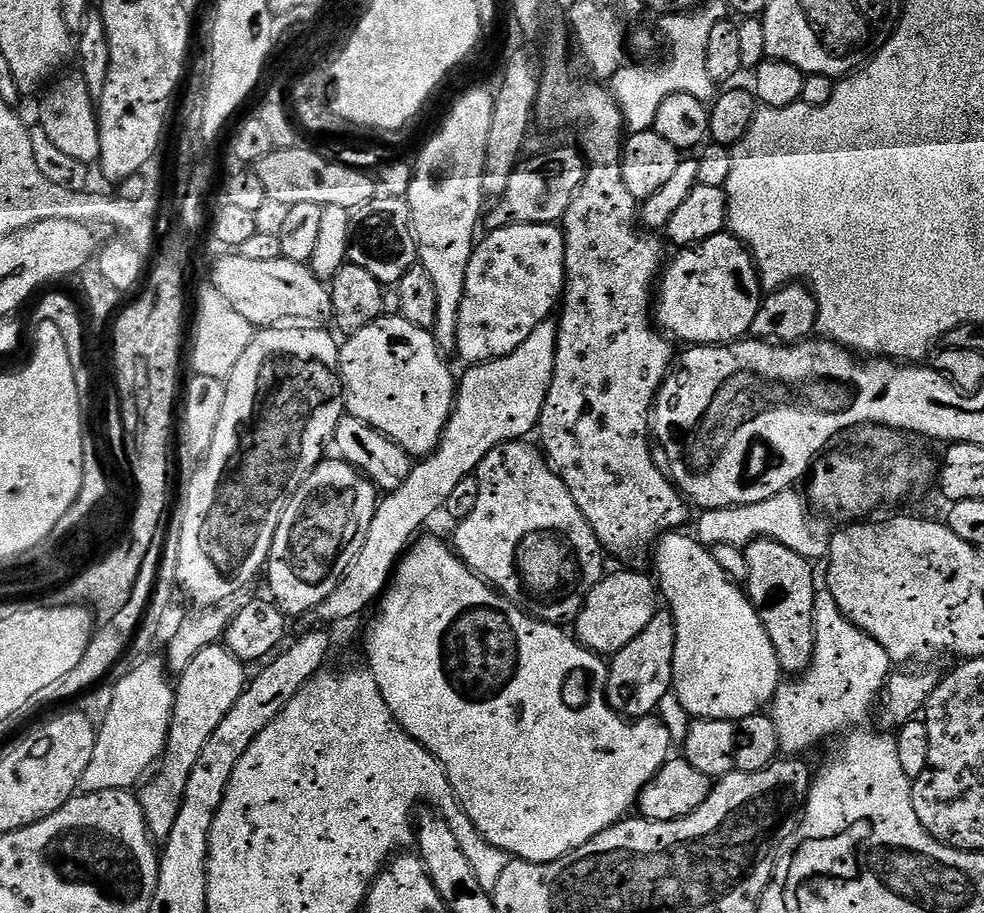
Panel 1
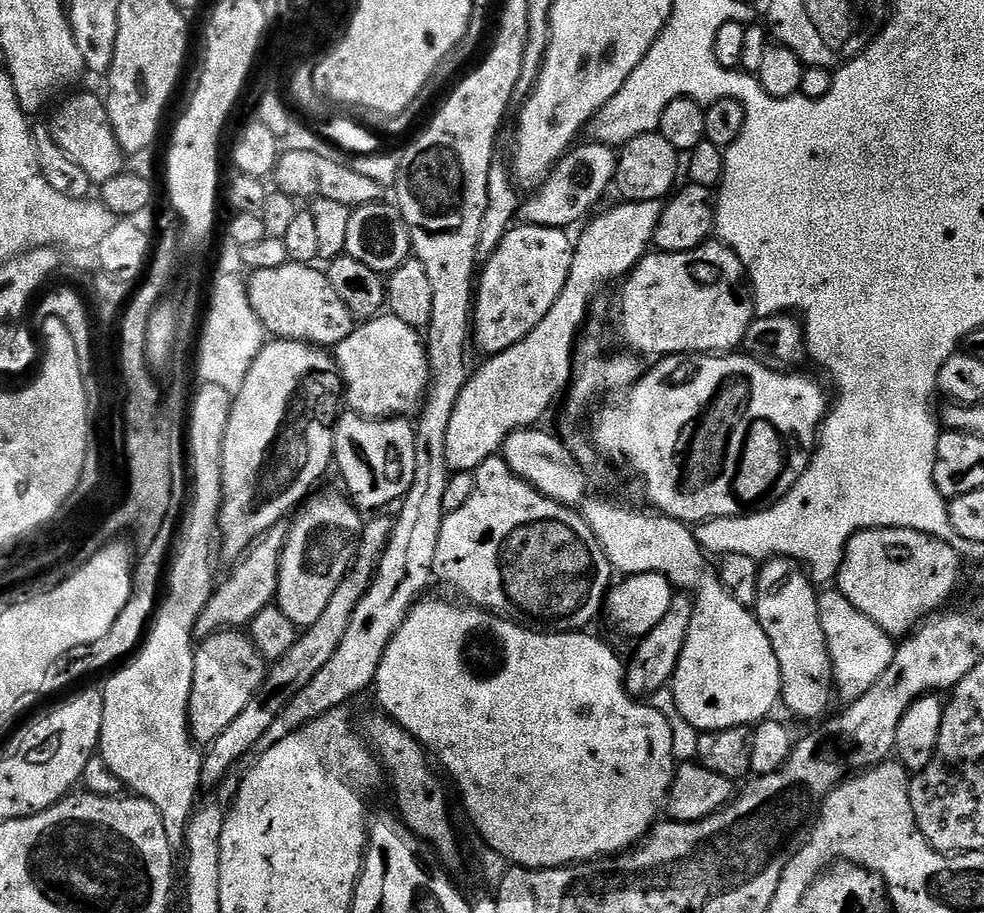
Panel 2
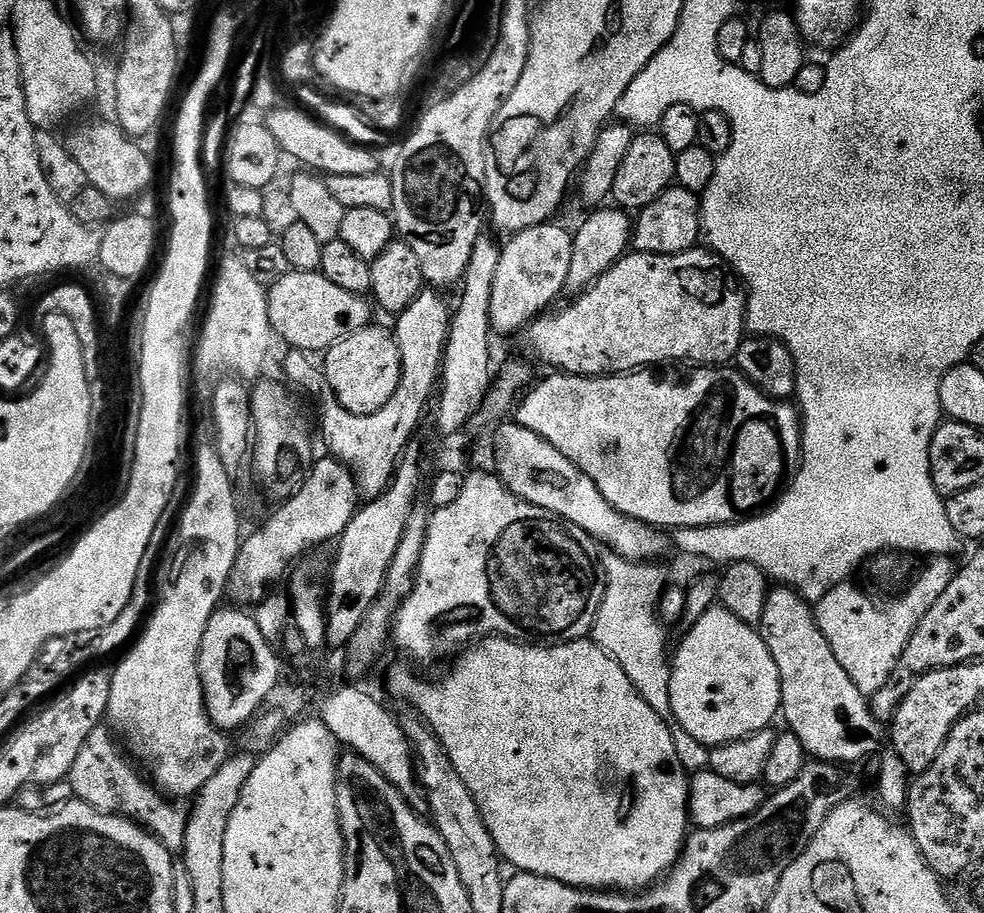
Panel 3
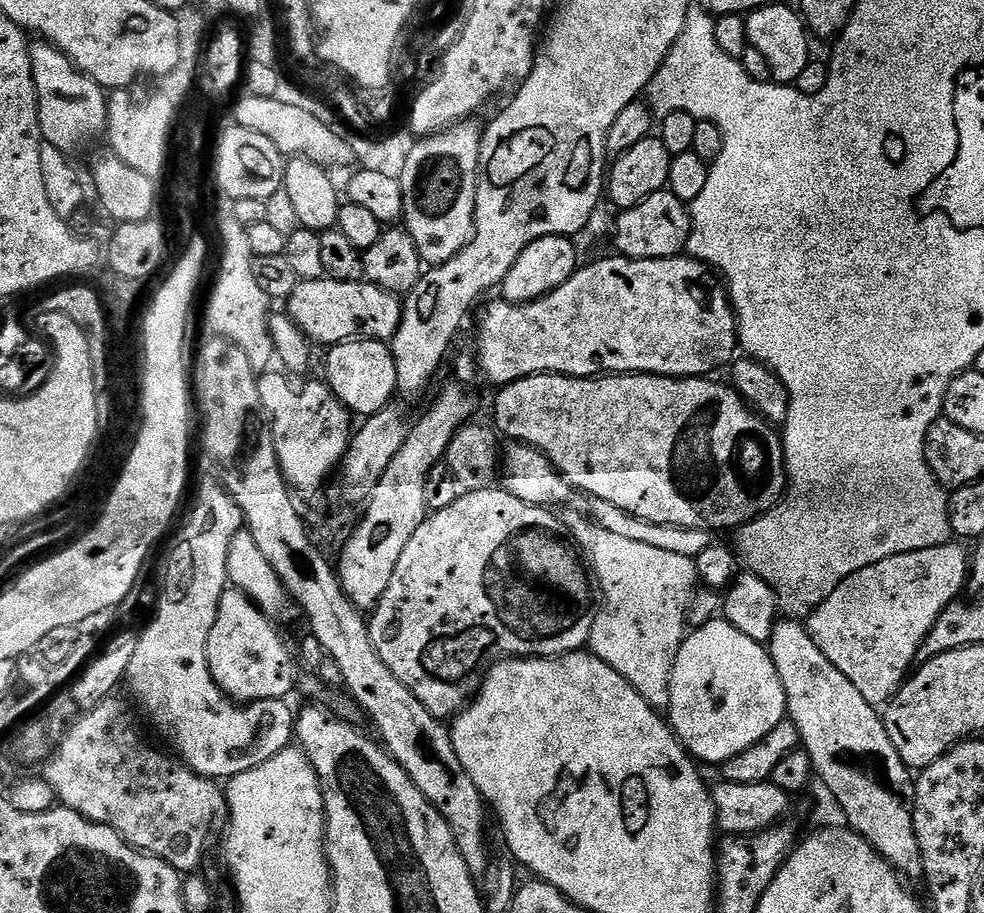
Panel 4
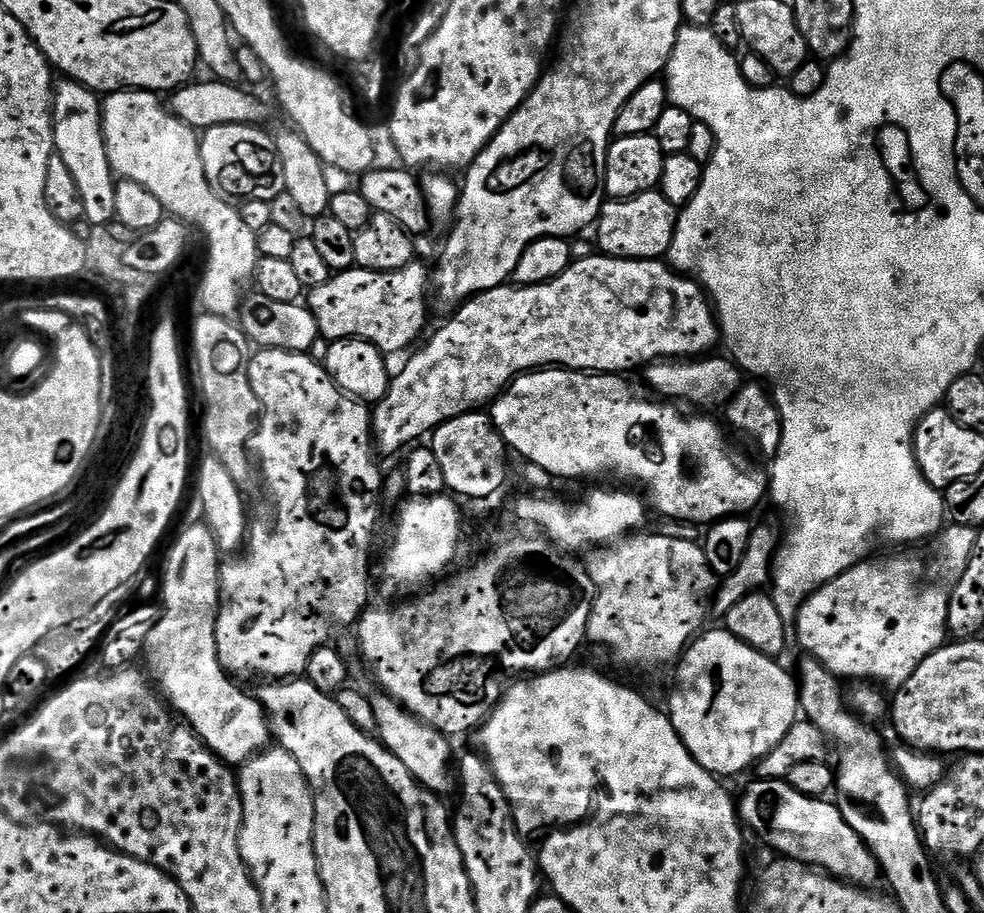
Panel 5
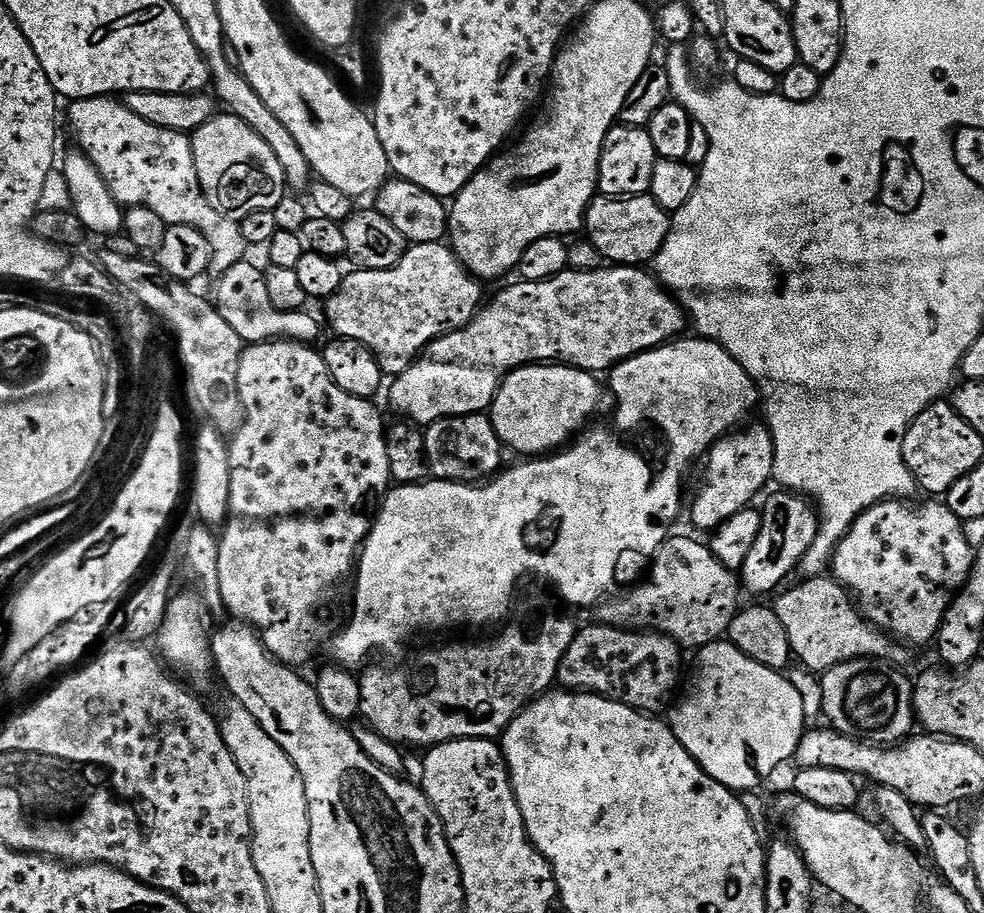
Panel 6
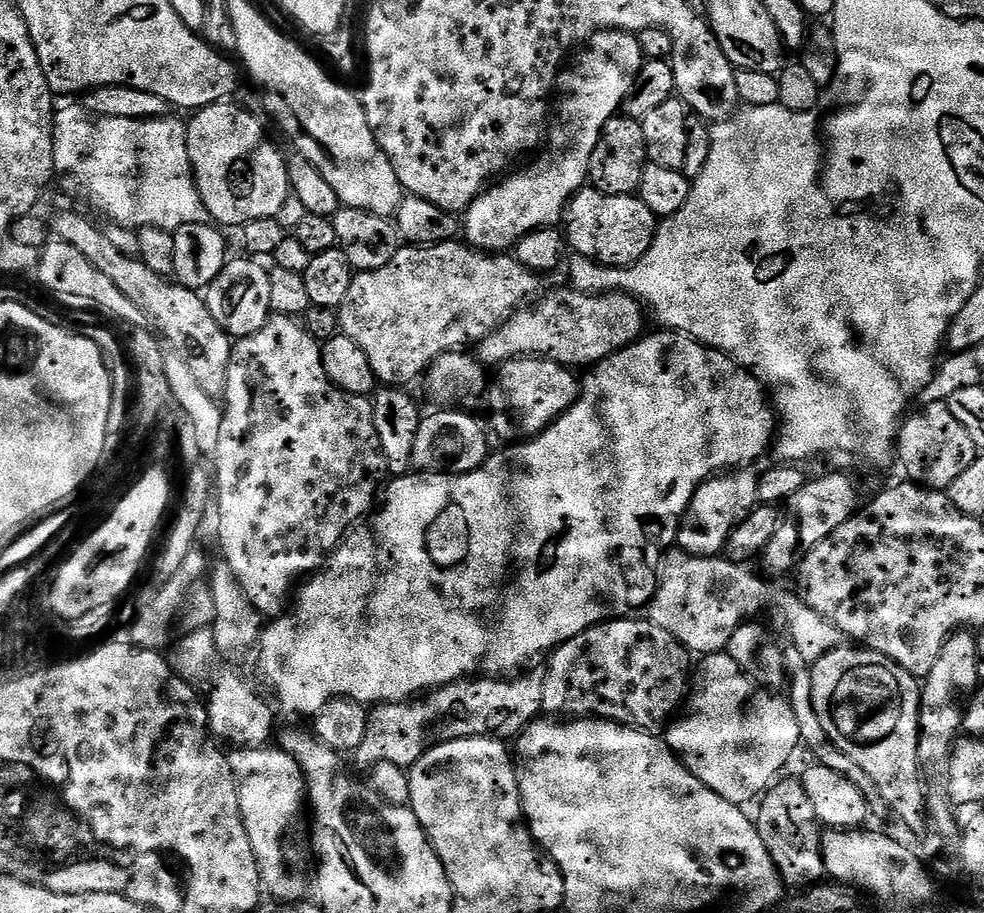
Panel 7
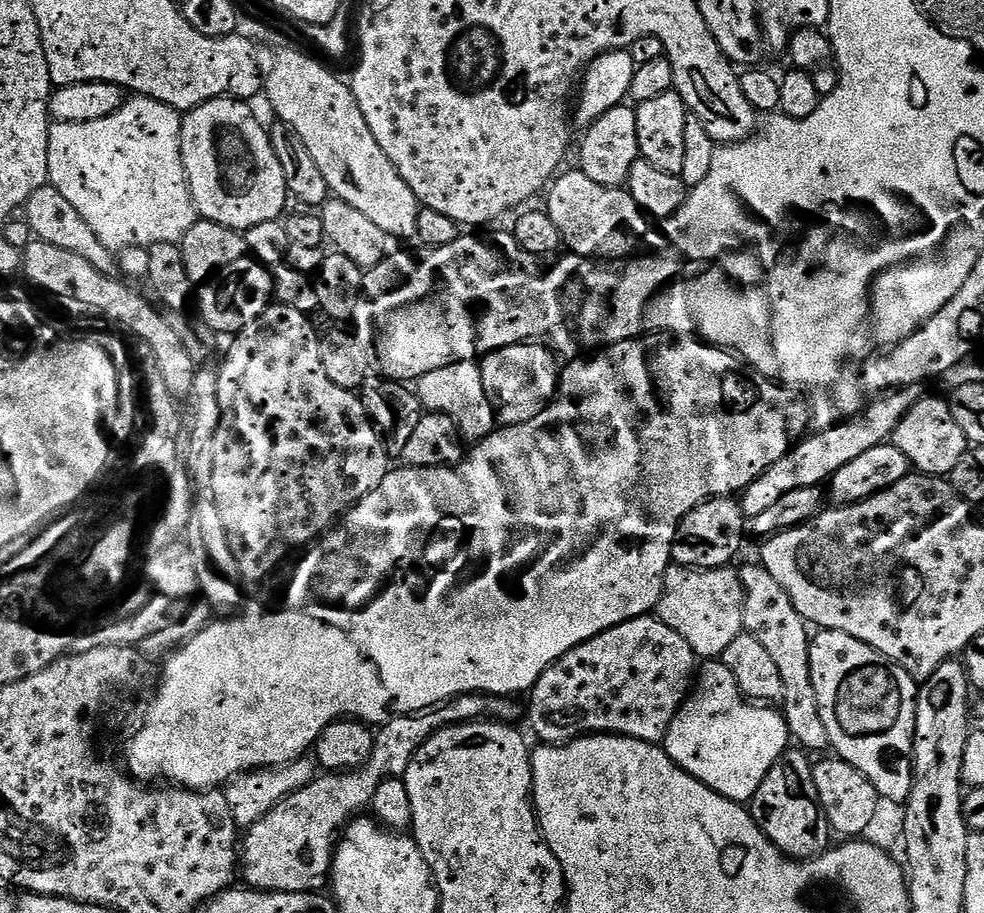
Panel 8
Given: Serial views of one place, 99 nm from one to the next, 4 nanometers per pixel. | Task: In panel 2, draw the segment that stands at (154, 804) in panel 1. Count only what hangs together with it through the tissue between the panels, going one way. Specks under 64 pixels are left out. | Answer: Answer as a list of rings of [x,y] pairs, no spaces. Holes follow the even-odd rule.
[[[240,630],[215,632],[213,636],[199,641],[195,653],[194,678],[188,707],[188,731],[191,732],[192,739],[197,745],[207,746],[214,738],[218,738],[218,734],[222,734],[222,730],[226,730],[226,726],[230,726],[230,722],[234,722],[234,718],[238,718],[238,714],[242,714],[246,702],[254,698],[266,675],[266,661],[258,654],[251,635]]]

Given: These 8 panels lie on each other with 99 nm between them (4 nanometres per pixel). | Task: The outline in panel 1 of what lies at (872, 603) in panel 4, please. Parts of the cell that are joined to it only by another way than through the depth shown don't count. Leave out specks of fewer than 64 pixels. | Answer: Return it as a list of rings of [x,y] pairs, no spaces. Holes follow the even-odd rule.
[[[826,590],[817,591],[812,613],[816,635],[812,661],[799,678],[789,679],[792,680],[789,684],[788,681],[781,683],[770,705],[774,730],[778,730],[780,751],[784,754],[804,754],[800,752],[810,751],[815,744],[820,744],[823,740],[828,740],[831,736],[836,736],[839,732],[862,723],[871,712],[873,715],[884,691],[884,683],[888,681],[894,668],[886,650],[882,650],[882,646],[878,646],[874,638],[858,630],[858,626],[851,624],[842,614],[842,610],[838,610],[838,602],[834,602],[834,594]]]

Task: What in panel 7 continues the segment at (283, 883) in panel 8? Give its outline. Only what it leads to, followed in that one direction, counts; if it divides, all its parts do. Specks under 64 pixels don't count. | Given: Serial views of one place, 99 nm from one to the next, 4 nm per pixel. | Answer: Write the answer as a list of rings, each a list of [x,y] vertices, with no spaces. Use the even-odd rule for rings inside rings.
[[[525,671],[515,678],[465,678],[446,684],[419,698],[406,700],[403,704],[375,705],[368,713],[366,738],[362,738],[362,746],[358,746],[354,753],[357,766],[370,770],[378,762],[394,762],[394,766],[408,770],[434,744],[445,744],[451,740],[471,736],[494,736],[498,740],[511,741],[544,712],[542,706],[544,672],[532,671]]]

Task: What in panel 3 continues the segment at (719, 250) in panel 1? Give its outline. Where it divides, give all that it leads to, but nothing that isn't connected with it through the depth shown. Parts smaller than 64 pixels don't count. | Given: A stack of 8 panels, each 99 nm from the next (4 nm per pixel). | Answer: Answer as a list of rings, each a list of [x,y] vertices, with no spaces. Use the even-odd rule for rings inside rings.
[[[700,246],[677,256],[655,256],[654,254],[637,251],[625,254],[620,257],[619,262],[610,266],[610,270],[606,270],[606,274],[599,276],[585,292],[579,293],[573,300],[576,301],[573,304],[566,305],[565,308],[557,307],[545,315],[539,316],[526,329],[529,350],[542,363],[549,364],[552,367],[549,369],[559,370],[561,373],[570,376],[619,376],[625,372],[634,372],[642,368],[664,366],[669,362],[687,362],[692,366],[724,366],[735,361],[736,351],[740,349],[740,343],[746,339],[748,293],[740,277],[721,256]]]

